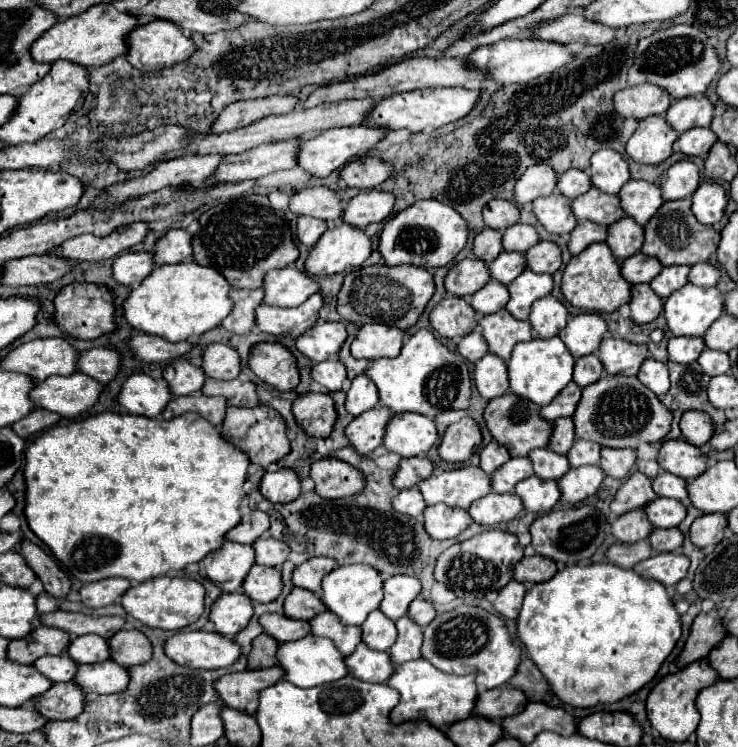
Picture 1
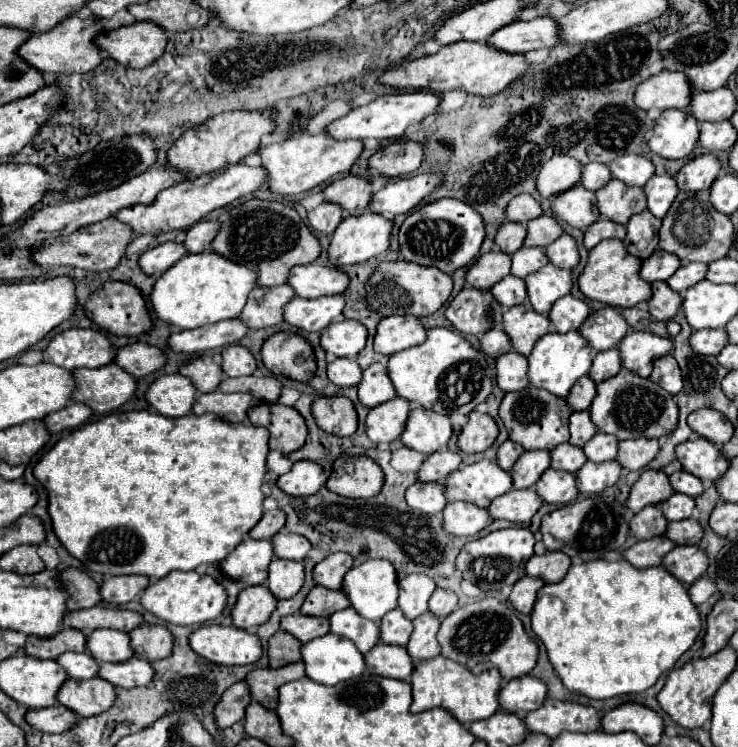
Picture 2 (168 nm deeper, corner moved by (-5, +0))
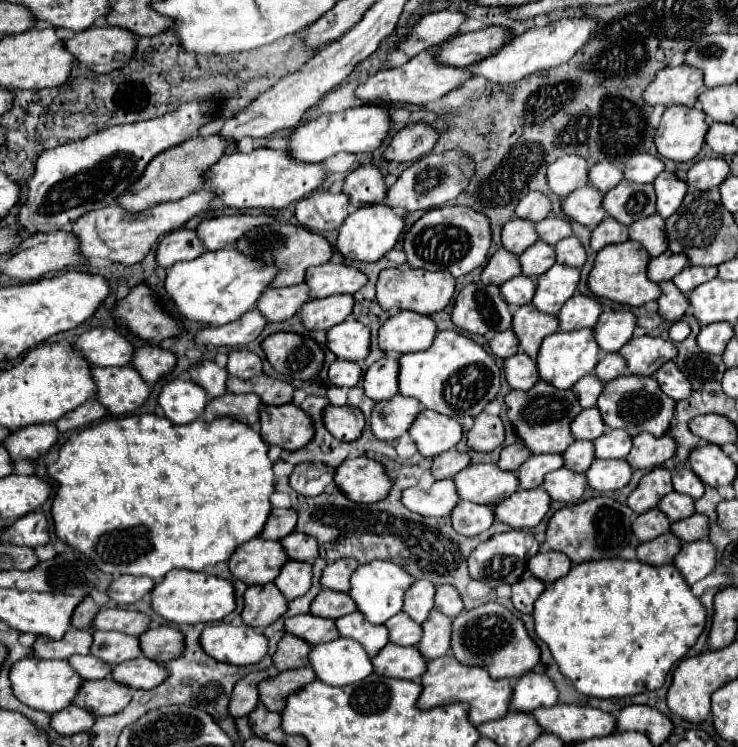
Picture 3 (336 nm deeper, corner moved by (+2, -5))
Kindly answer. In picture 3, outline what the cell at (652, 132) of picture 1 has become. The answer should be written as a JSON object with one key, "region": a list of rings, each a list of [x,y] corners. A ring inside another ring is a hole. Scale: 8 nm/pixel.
{"region":[[[683,105],[667,107],[653,137],[657,153],[677,163],[691,161],[703,145],[707,127],[703,111]]]}

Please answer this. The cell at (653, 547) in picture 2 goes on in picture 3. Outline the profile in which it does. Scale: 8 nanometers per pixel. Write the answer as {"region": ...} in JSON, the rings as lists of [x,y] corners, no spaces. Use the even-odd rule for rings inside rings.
{"region":[[[665,533],[649,543],[641,543],[637,547],[637,559],[641,559],[647,565],[667,565],[673,561],[673,557],[679,553],[681,549],[681,541],[677,537],[673,537],[673,533]]]}

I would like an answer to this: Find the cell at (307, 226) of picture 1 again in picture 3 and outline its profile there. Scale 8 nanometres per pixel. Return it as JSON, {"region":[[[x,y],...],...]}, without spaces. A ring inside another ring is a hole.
{"region":[[[327,191],[311,193],[309,197],[301,199],[295,209],[299,225],[315,233],[339,229],[347,215],[349,215],[349,197],[343,193],[327,193]]]}

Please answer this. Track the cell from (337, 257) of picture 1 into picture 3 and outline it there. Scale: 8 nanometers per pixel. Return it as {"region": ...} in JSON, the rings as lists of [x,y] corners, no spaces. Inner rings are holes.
{"region":[[[365,205],[361,209],[355,209],[353,213],[349,213],[349,217],[343,221],[341,229],[339,229],[339,237],[337,237],[337,251],[345,257],[345,259],[353,259],[353,261],[379,261],[389,249],[393,249],[393,245],[397,243],[401,231],[403,231],[403,215],[395,213],[393,209],[389,209],[387,205]]]}

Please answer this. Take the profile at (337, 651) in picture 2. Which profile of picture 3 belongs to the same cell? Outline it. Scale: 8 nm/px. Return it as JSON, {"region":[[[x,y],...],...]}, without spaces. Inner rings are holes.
{"region":[[[343,637],[313,645],[309,651],[309,665],[319,681],[337,687],[357,683],[373,671],[365,649],[357,641]]]}

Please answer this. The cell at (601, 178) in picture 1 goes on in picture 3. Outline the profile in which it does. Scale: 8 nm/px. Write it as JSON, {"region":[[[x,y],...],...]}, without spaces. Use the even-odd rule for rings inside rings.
{"region":[[[637,153],[629,157],[623,175],[627,181],[633,181],[633,183],[653,183],[661,171],[663,171],[663,161],[659,157]]]}

